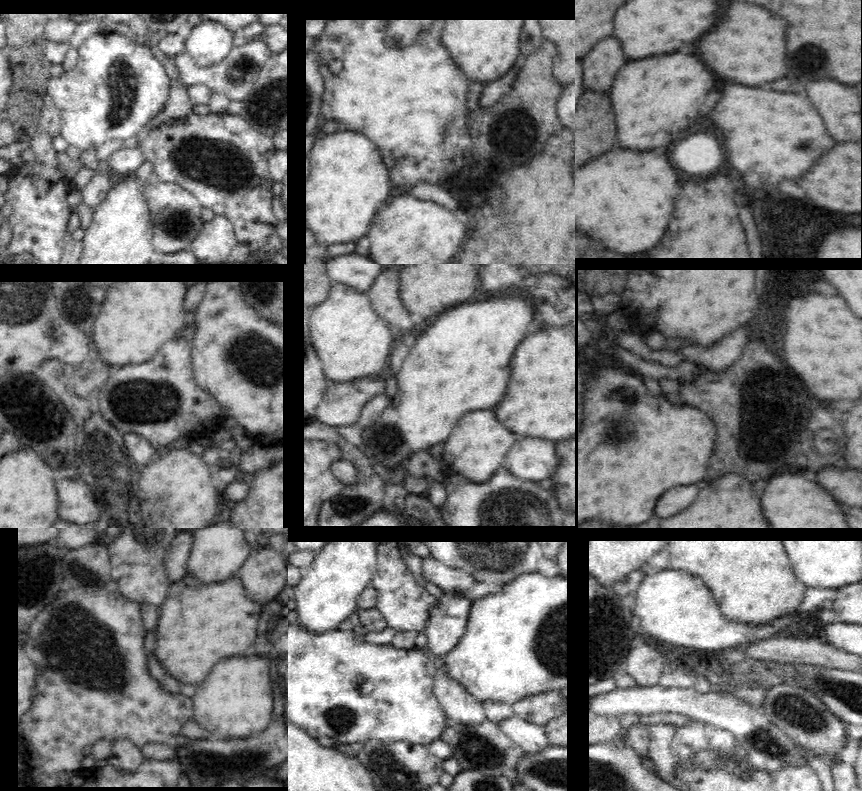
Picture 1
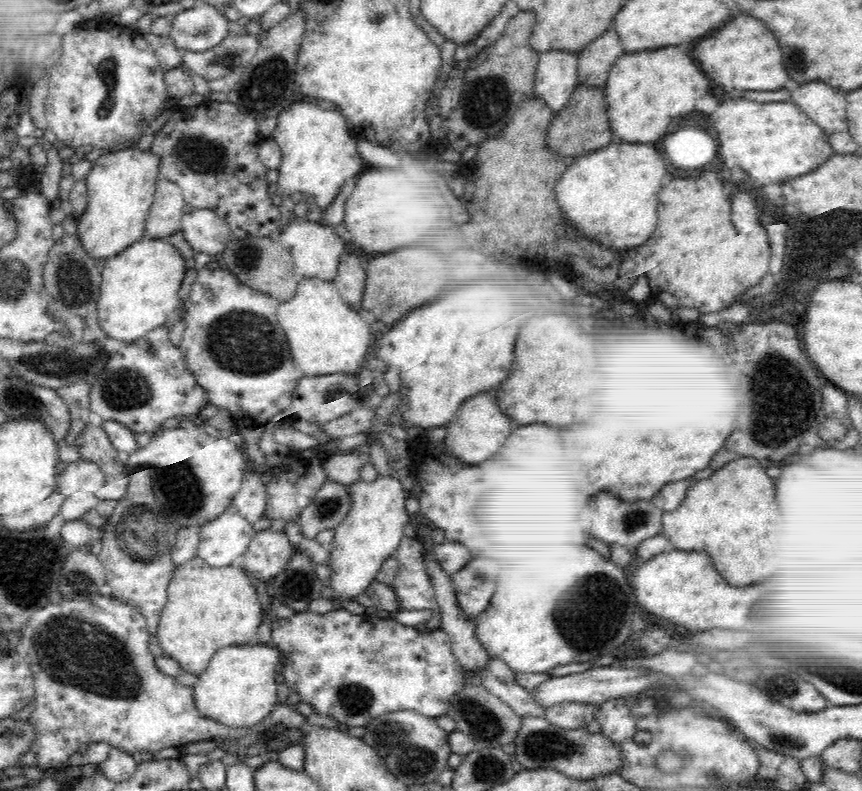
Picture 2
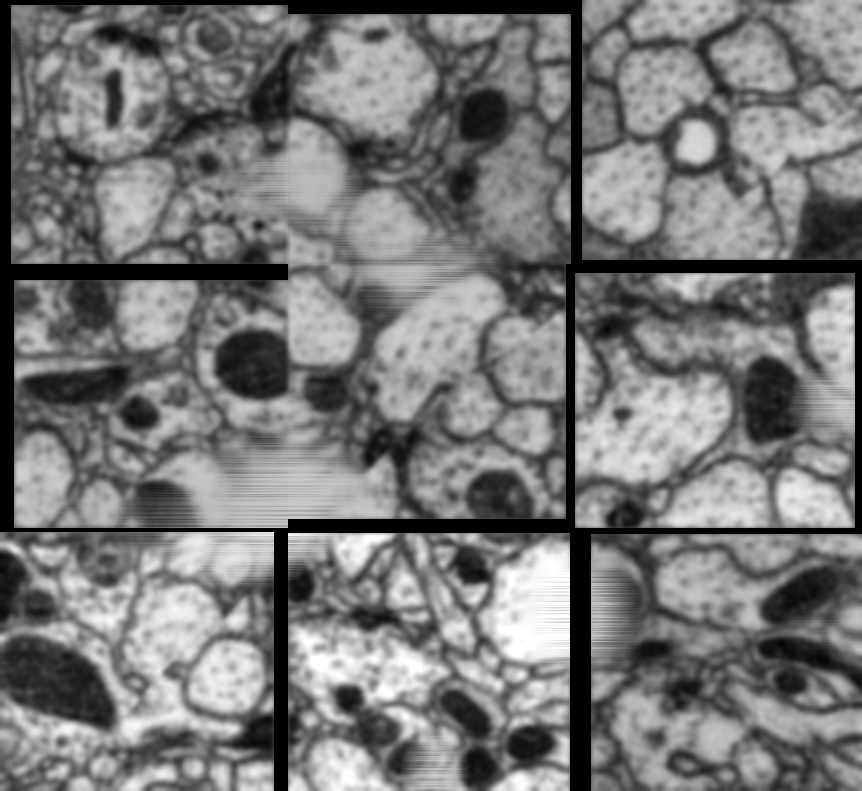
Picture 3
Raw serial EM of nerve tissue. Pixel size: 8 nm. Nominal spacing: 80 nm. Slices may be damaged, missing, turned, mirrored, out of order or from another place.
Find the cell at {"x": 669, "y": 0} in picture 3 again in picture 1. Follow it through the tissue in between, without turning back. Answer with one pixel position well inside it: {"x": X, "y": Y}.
{"x": 657, "y": 23}

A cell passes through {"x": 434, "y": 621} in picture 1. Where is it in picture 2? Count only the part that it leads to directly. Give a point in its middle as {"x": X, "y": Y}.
{"x": 473, "y": 587}

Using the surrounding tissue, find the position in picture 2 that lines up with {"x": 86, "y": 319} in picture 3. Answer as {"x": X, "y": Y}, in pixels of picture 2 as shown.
{"x": 73, "y": 297}

